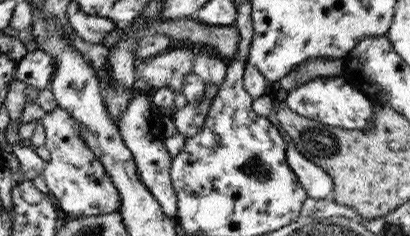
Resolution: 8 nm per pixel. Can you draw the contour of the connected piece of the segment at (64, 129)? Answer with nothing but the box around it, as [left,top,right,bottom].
[40,105,120,217]

